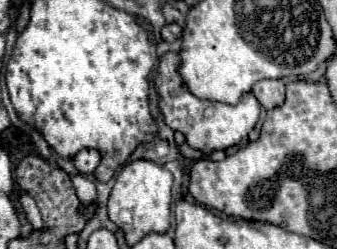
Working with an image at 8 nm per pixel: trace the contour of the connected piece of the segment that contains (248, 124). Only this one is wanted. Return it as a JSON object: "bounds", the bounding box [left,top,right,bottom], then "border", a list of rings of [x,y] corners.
{"bounds":[154,53,260,155],"border":[[[166,53],[160,59],[158,73],[154,79],[156,91],[160,95],[160,111],[166,119],[166,125],[174,131],[184,133],[186,143],[194,149],[200,149],[206,155],[216,149],[228,149],[228,147],[238,145],[258,123],[258,115],[260,115],[258,99],[252,93],[246,93],[234,107],[220,103],[220,101],[198,99],[188,91],[186,83],[178,75],[178,67],[180,67],[178,53]]]}

